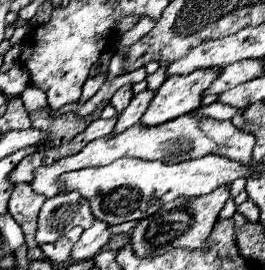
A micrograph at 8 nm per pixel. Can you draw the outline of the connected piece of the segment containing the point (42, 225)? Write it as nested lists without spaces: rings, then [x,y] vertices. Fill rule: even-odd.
[[[58,194],[48,198],[48,206],[40,210],[36,242],[46,244],[68,234],[74,226],[88,228],[92,224],[92,212],[88,202],[80,194]]]

